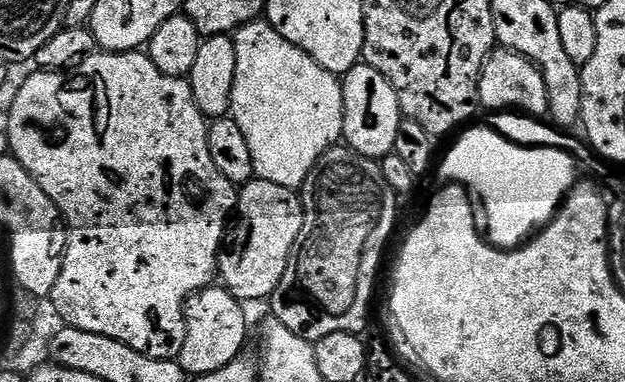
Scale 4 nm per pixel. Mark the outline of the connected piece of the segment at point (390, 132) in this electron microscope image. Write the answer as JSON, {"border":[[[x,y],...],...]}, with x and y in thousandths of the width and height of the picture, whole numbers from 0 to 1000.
{"border":[[[574,165],[560,191],[550,194],[549,270],[549,369],[574,406],[608,416],[629,398],[632,353],[638,353],[638,322],[645,312],[632,228],[600,175]]]}

